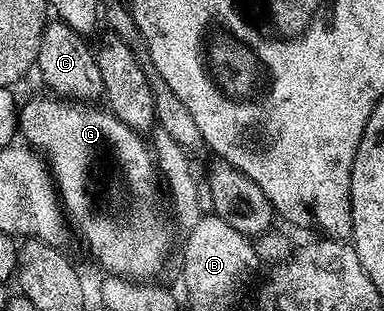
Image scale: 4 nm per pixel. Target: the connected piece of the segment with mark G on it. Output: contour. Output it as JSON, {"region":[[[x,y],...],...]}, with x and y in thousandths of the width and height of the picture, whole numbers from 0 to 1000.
{"region":[[[135,299],[96,305],[49,344],[49,434],[78,476],[112,502],[148,608],[174,717],[201,740],[232,820],[266,859],[276,887],[349,904],[398,904],[417,878],[440,791],[451,781],[453,720],[419,669],[409,617],[411,527],[391,463],[341,418],[292,357],[221,325],[172,325]]]}

